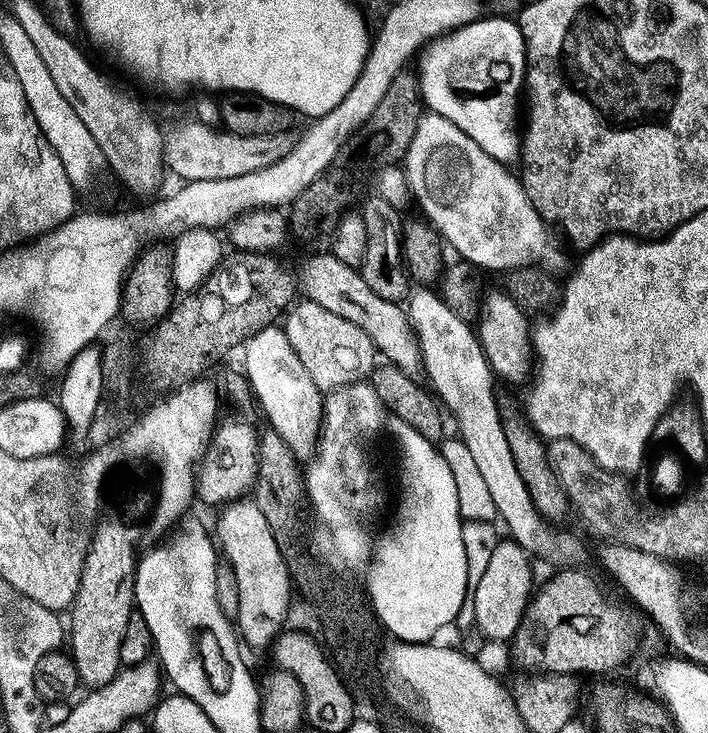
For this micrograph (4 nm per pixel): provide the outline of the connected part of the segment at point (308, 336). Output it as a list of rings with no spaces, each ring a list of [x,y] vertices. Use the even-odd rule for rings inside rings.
[[[303,299],[295,303],[285,315],[282,327],[290,346],[302,361],[302,366],[308,370],[317,388],[323,392],[361,383],[377,365],[377,348],[366,332],[314,301]]]

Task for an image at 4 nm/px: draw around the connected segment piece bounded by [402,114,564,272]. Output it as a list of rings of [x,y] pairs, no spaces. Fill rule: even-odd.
[[[435,114],[421,117],[413,144],[402,163],[411,188],[411,199],[421,204],[430,226],[438,231],[449,247],[451,245],[461,255],[459,257],[465,263],[494,272],[509,272],[521,265],[557,270],[563,266],[564,256],[548,233],[549,225],[530,202],[519,177],[513,173],[511,175],[504,166],[501,161],[486,154],[469,135],[458,130],[454,122]]]

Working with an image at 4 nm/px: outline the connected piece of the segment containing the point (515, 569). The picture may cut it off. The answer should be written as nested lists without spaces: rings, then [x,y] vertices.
[[[504,538],[490,552],[480,578],[475,579],[470,594],[470,612],[474,614],[473,625],[485,639],[509,641],[516,635],[521,618],[527,608],[527,601],[534,590],[532,584],[531,559],[515,540]]]

